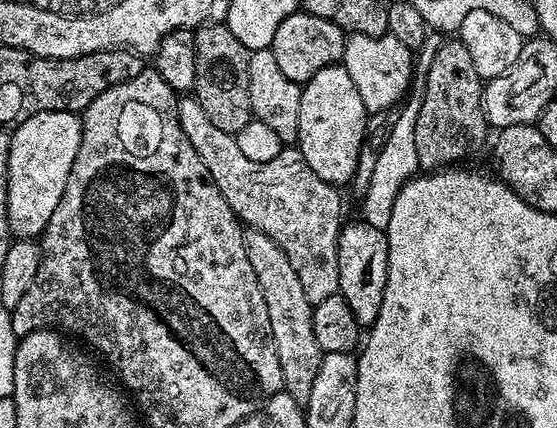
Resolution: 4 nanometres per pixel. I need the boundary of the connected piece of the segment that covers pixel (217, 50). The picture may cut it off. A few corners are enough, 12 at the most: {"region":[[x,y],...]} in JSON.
{"region":[[227,24],[195,30],[194,96],[236,134],[254,118],[249,50]]}

